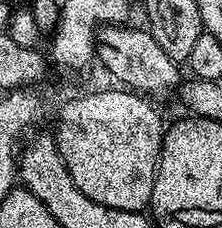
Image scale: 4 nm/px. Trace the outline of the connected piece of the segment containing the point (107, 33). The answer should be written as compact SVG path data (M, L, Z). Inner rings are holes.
M113 23L102 28L99 33L99 44L96 46L96 54L99 61L105 64L105 69L114 77L118 86L129 91L136 91L141 95L149 93L165 93L168 89L176 90L182 80L178 62L173 61L155 43L155 39L149 33L148 28L132 29L129 23Z

